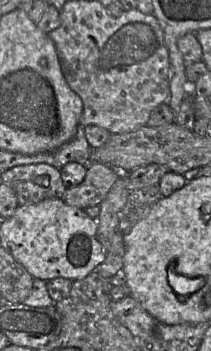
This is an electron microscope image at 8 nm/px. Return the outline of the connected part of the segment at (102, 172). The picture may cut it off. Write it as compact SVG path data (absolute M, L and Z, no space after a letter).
M90 162L82 183L67 188L62 199L68 205L82 210L92 205L100 205L118 179L119 173L113 167Z

